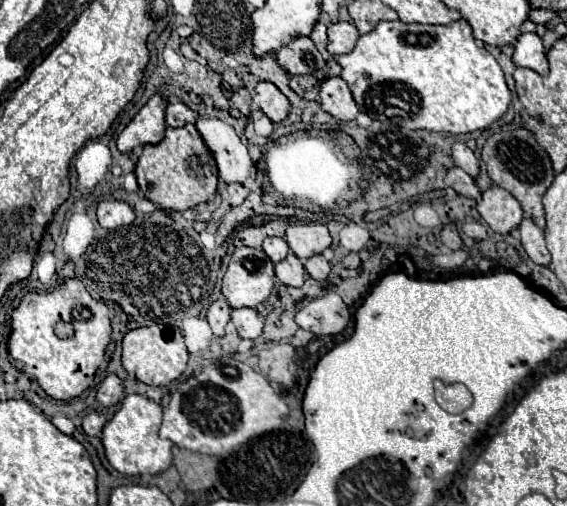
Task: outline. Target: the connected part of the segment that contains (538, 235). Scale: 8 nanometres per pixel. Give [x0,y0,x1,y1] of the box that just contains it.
[520,217,550,265]

